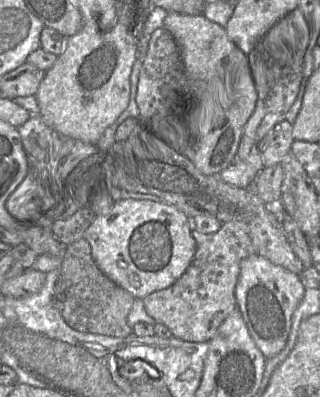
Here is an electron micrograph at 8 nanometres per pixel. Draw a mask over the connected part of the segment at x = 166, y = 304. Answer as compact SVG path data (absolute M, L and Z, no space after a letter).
M193 221L190 225L196 241L195 255L179 279L171 286L146 295L145 311L157 322L164 324L173 337L184 341L210 341L224 319L237 307L235 287L242 259L255 254L247 226L241 221L222 223L214 233L199 232Z

